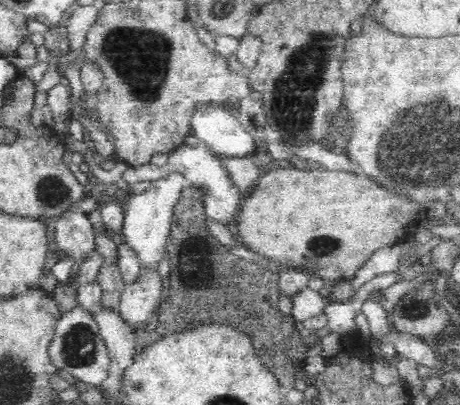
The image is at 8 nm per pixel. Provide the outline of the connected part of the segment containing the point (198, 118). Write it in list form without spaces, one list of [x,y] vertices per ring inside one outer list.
[[[202,103],[191,120],[194,136],[219,157],[243,157],[257,150],[254,136],[223,103]]]

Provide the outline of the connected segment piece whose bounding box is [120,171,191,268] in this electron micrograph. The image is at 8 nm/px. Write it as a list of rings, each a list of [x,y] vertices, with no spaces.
[[[168,172],[164,178],[151,181],[151,186],[141,194],[132,195],[126,206],[123,234],[120,241],[134,248],[143,267],[156,267],[167,257],[165,245],[171,230],[175,208],[185,197],[191,182],[180,172]]]

